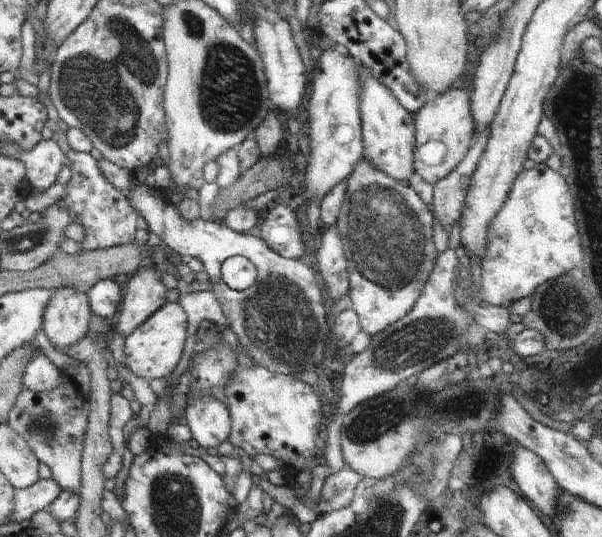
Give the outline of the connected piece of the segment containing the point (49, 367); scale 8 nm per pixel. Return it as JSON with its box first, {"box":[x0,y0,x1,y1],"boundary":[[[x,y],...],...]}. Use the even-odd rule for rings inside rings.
{"box":[22,354,68,391],"boundary":[[[43,354],[35,355],[25,367],[22,390],[48,391],[68,383],[68,377]]]}

